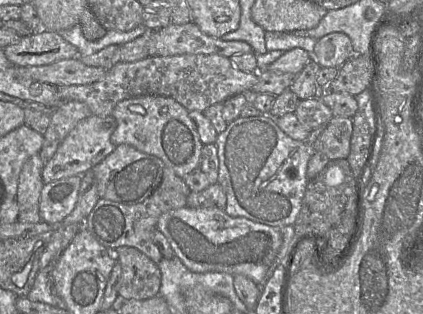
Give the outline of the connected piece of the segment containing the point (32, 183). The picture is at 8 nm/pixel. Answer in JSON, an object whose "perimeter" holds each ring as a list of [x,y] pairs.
{"perimeter":[[[39,154],[30,157],[23,165],[19,176],[16,201],[18,203],[18,221],[39,223],[39,201],[45,185],[42,179],[44,163]]]}

